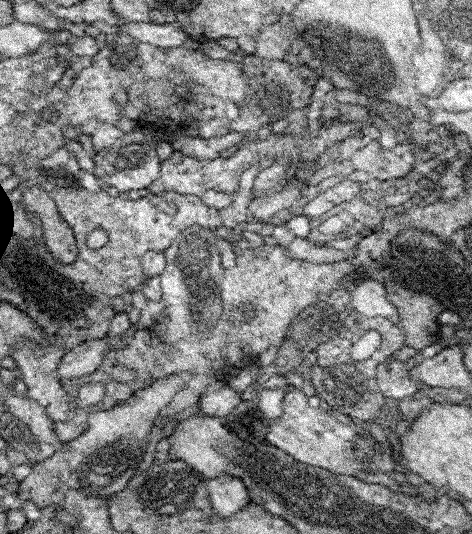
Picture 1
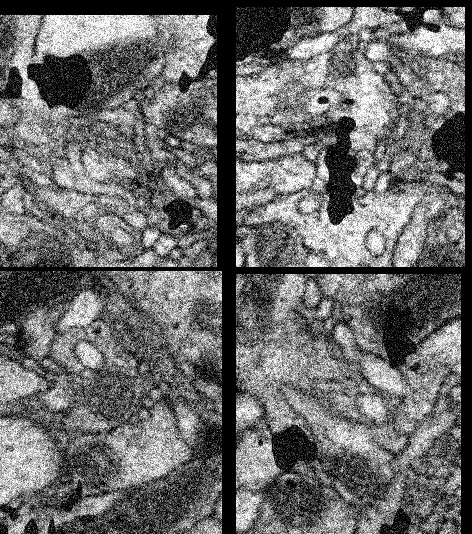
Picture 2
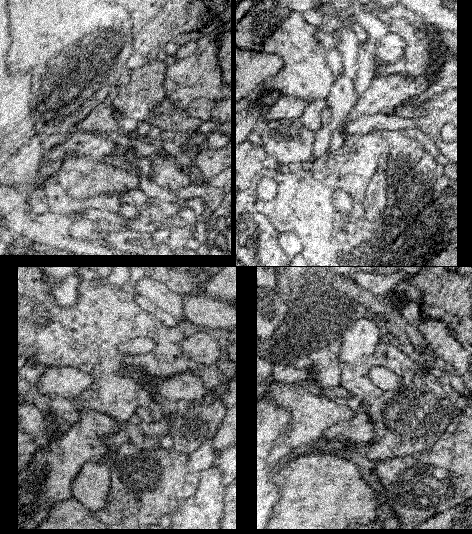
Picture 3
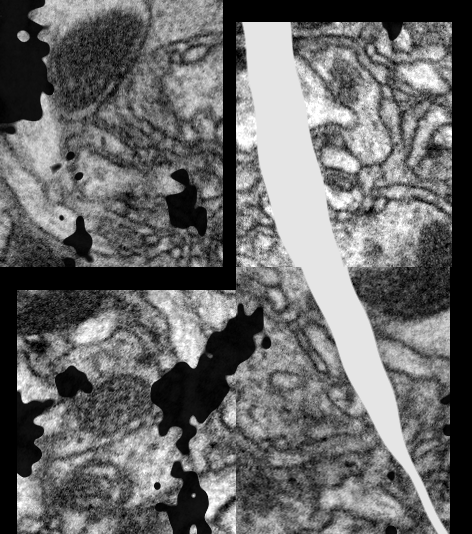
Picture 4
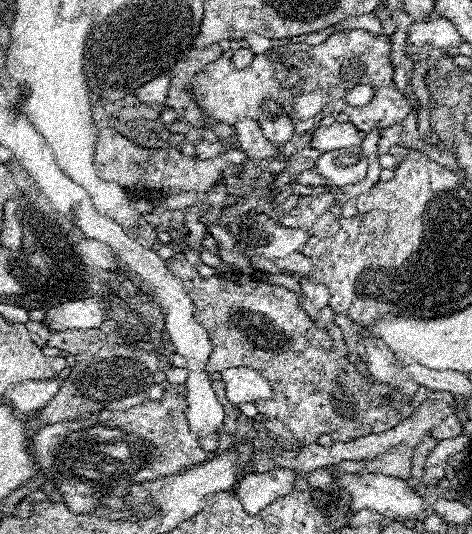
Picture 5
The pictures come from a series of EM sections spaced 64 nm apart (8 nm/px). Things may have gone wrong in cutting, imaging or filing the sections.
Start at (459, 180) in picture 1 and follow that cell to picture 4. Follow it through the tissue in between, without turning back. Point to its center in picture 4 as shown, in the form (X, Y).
(2, 224)

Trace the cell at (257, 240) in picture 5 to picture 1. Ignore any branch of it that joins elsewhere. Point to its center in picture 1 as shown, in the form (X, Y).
(191, 278)

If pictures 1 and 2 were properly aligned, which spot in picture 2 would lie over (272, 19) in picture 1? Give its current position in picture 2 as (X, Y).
(183, 45)

